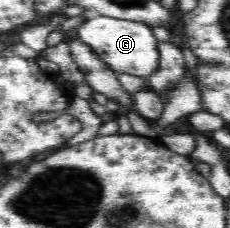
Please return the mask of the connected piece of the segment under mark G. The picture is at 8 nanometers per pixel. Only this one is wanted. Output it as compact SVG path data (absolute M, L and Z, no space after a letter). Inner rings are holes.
M99 16L86 18L78 26L81 41L93 49L93 52L117 74L133 74L147 78L159 66L159 42L153 35L153 28L143 22L121 20Z

